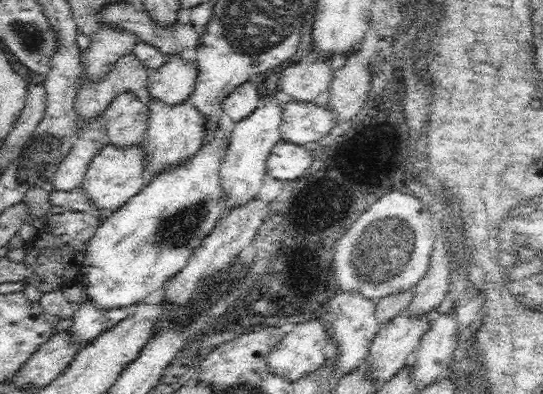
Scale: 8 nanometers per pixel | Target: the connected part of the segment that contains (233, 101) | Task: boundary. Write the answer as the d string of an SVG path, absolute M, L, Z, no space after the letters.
M247 81L229 93L229 96L221 102L221 109L235 123L238 123L257 108L258 102L257 88L250 81Z

